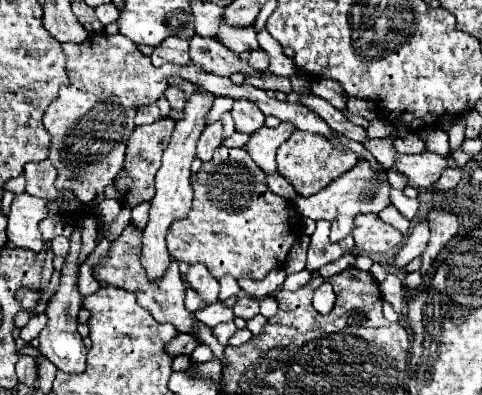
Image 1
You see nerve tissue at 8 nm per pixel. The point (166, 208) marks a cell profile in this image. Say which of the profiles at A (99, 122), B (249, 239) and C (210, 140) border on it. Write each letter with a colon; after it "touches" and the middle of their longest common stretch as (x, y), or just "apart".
A: touches (205, 89)
B: touches (180, 219)
C: touches (197, 140)

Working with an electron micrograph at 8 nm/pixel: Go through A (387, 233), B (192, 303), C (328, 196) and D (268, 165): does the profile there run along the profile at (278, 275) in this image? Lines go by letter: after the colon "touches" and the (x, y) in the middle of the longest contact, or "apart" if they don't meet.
A: apart
B: apart
C: apart
D: apart

